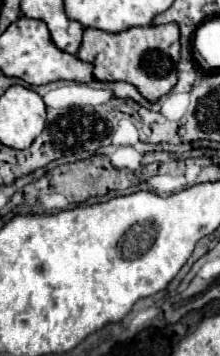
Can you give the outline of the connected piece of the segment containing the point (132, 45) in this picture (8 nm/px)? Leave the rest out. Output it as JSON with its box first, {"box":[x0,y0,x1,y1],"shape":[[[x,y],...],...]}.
{"box":[79,25,181,101],"shape":[[[147,25],[131,27],[121,33],[107,33],[101,29],[85,29],[83,43],[79,49],[79,59],[93,63],[93,75],[99,81],[129,81],[143,97],[157,101],[161,95],[169,93],[177,85],[177,63],[179,63],[181,43],[179,25]]]}

